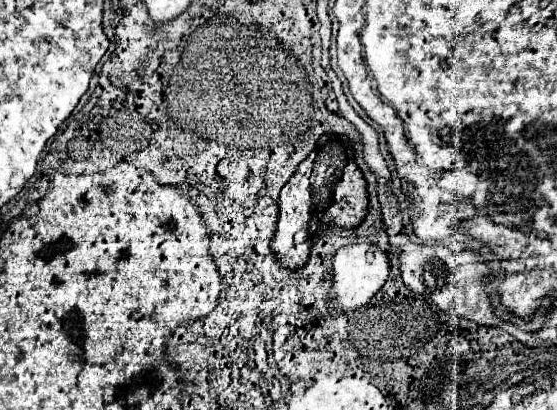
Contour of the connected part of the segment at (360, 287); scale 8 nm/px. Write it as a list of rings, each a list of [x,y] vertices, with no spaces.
[[[361,242],[361,244],[349,244],[337,250],[333,258],[333,270],[335,270],[335,284],[333,284],[333,298],[337,300],[335,310],[351,310],[359,308],[369,302],[371,296],[379,292],[379,288],[385,284],[389,276],[389,254],[381,250],[375,244]]]

